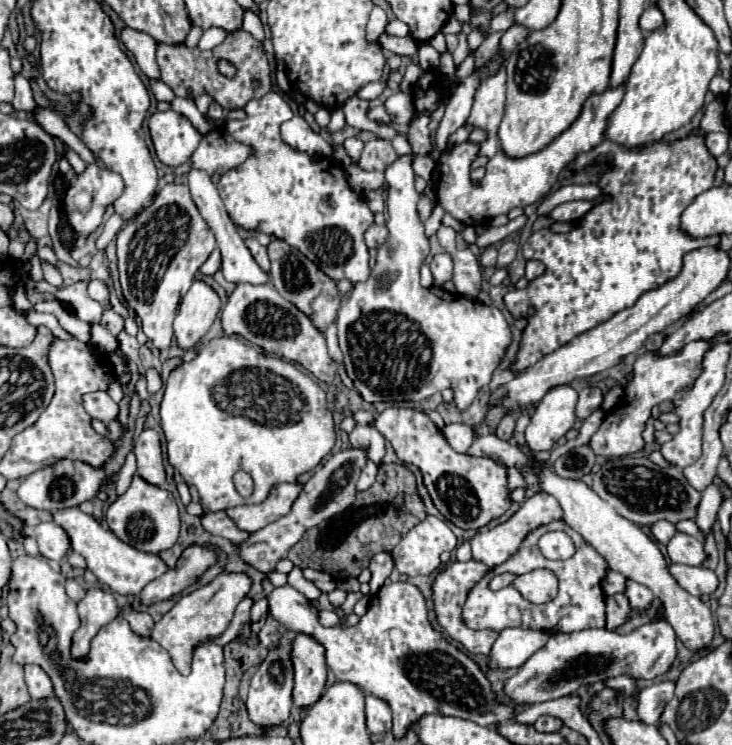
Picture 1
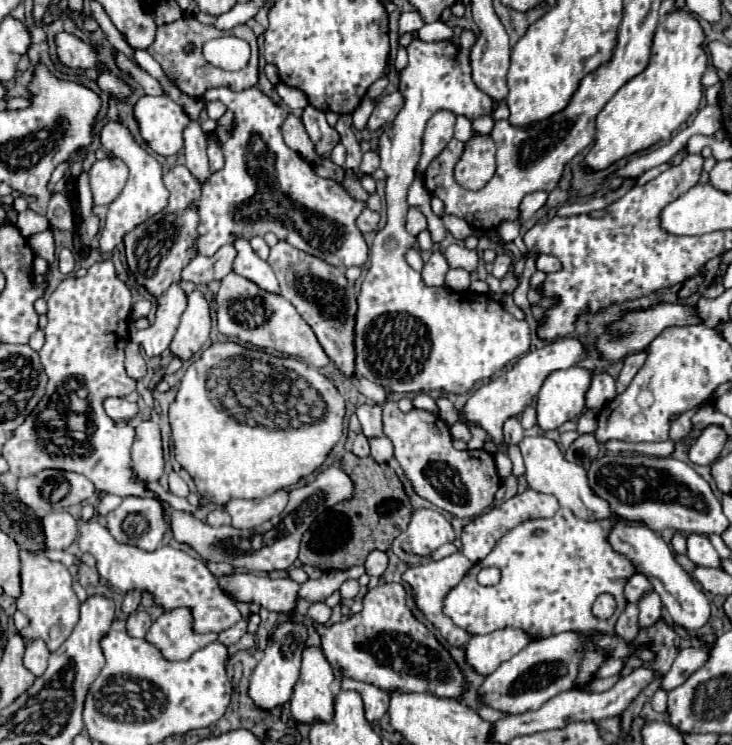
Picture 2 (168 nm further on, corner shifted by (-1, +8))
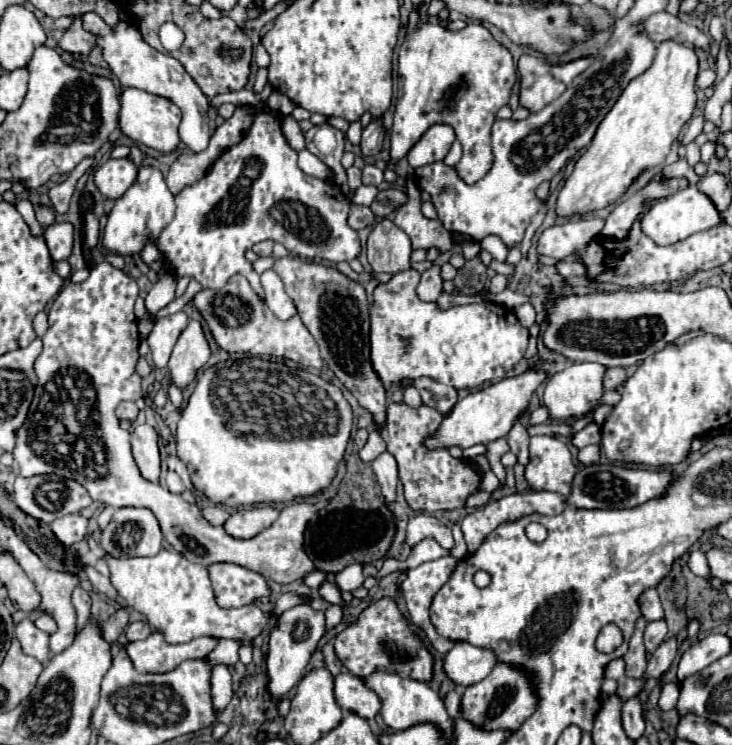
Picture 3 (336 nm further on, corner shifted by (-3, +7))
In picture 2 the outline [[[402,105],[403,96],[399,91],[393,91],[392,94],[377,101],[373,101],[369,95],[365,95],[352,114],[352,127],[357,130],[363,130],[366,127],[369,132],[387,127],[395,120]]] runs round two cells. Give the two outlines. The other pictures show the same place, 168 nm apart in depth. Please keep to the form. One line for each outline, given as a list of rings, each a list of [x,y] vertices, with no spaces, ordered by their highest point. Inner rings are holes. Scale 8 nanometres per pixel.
[[[393,91],[392,94],[390,93],[381,98],[381,100],[377,100],[373,112],[371,112],[371,116],[369,116],[369,120],[367,121],[367,130],[375,132],[380,128],[391,125],[402,105],[403,96],[400,95],[399,91]]]
[[[365,95],[361,104],[357,106],[352,114],[352,127],[357,128],[357,130],[363,130],[363,128],[367,127],[367,121],[371,116],[371,112],[373,112],[375,104],[376,101],[371,100],[369,95]]]

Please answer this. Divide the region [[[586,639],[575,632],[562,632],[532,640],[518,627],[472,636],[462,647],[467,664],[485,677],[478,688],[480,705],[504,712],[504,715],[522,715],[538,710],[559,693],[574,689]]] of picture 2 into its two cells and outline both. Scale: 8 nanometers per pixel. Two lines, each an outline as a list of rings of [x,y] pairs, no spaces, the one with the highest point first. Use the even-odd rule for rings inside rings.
[[[508,627],[502,628],[502,631],[472,636],[462,647],[466,653],[465,660],[467,664],[479,675],[486,677],[492,674],[504,660],[509,660],[509,658],[523,650],[529,642],[532,642],[532,639],[527,635],[526,631],[520,631],[518,627]]]
[[[562,632],[532,640],[523,650],[509,660],[504,660],[492,674],[485,677],[478,688],[480,705],[504,712],[504,715],[522,715],[530,710],[538,710],[559,693],[574,689],[586,639],[575,632]]]

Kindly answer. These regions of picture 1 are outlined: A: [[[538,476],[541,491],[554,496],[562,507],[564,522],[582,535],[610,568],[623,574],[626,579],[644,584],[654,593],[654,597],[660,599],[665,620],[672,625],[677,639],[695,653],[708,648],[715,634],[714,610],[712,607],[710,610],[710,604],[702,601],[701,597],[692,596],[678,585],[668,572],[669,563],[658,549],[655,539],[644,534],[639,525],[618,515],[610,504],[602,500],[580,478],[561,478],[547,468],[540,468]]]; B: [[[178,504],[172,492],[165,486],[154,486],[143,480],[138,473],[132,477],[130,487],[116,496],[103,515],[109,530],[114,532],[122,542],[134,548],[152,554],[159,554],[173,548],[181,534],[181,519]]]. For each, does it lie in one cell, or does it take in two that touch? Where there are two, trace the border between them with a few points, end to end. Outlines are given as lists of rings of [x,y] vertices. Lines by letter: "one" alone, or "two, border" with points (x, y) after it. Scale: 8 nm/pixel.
A: one
B: one

